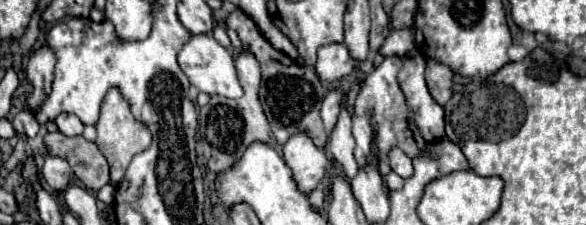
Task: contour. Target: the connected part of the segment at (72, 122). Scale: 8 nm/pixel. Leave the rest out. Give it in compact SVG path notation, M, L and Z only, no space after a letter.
M58 114L54 122L56 122L58 130L66 136L76 136L76 134L82 134L82 130L84 130L84 124L80 122L80 118L76 114Z

